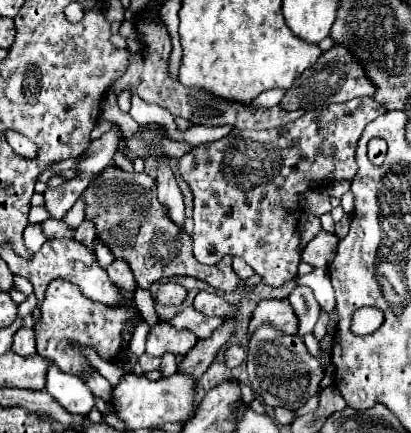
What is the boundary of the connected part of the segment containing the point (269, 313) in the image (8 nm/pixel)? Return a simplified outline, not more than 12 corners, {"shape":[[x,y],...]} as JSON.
{"shape":[[288,299],[260,301],[250,331],[262,321],[282,333],[298,333]]}

